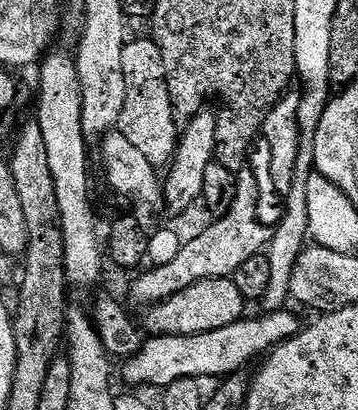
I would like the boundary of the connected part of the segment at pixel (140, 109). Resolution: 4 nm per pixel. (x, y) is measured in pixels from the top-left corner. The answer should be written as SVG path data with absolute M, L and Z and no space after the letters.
M151 38L130 39L123 50L123 74L125 75L125 101L123 114L119 114L117 128L127 142L143 153L143 158L161 170L173 159L179 143L179 122L173 114L173 103L167 90L167 78L163 66L163 54Z

